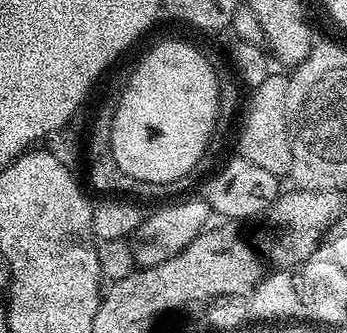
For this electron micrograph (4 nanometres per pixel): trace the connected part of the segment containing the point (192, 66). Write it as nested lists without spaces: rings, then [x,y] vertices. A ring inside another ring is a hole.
[[[164,41],[161,45],[156,45],[140,62],[136,65],[136,70],[128,77],[128,82],[124,85],[124,90],[120,93],[120,98],[114,101],[112,110],[112,128],[110,136],[112,138],[112,154],[114,163],[130,175],[130,179],[142,179],[146,183],[170,183],[174,179],[182,179],[189,176],[192,168],[204,157],[204,152],[208,149],[208,144],[212,141],[212,133],[217,132],[216,120],[220,118],[220,88],[216,78],[216,65],[208,62],[208,57],[200,49],[195,49],[192,45],[187,45],[184,41]]]

